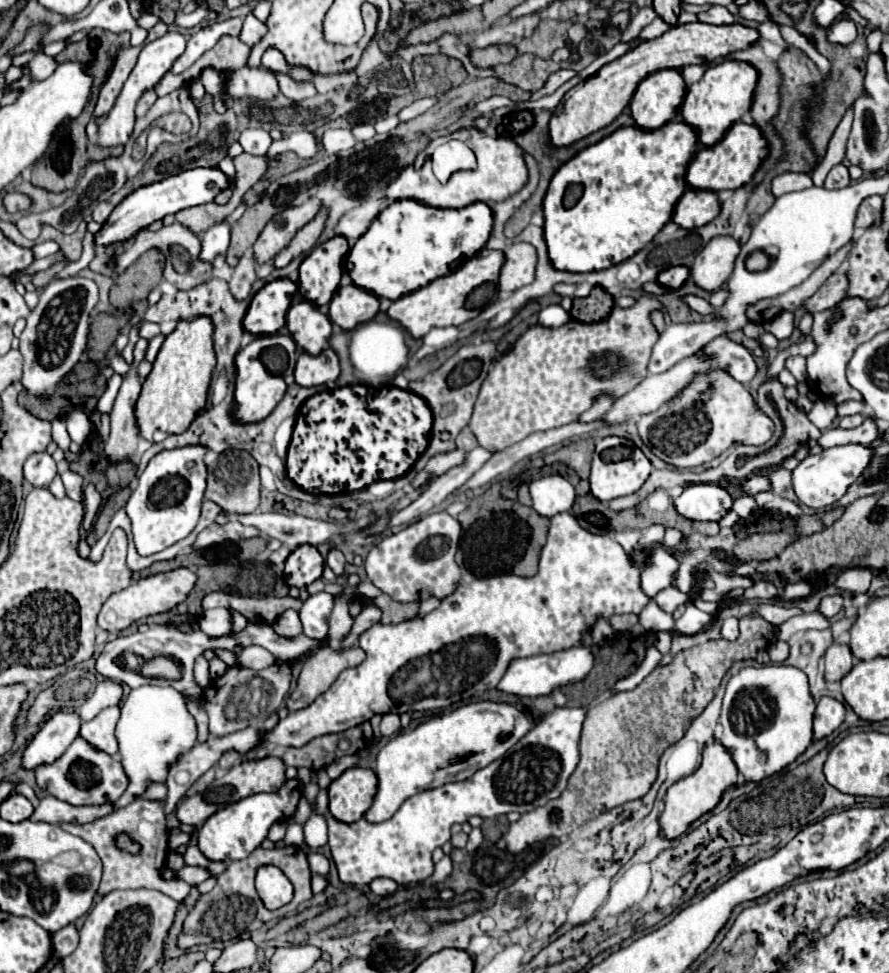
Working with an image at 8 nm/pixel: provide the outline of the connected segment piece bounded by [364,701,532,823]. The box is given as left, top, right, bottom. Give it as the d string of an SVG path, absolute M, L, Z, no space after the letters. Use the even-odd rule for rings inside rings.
M478 701L392 737L376 757L374 773L378 777L378 793L364 819L368 823L382 823L390 819L408 797L472 777L478 769L496 761L518 743L530 731L530 725L528 715L510 703Z

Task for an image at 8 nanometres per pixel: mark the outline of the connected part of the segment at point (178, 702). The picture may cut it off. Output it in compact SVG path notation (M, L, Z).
M144 685L132 689L122 703L122 715L116 725L118 755L128 777L128 789L114 803L114 809L130 805L152 783L166 783L170 763L176 763L186 751L196 745L196 721L186 709L184 697L172 687Z

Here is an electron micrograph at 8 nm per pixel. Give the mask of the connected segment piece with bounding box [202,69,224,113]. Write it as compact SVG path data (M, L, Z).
M206 69L206 71L202 73L202 83L204 83L206 91L208 91L208 93L214 97L214 105L216 105L216 111L218 111L218 113L222 113L222 111L224 111L224 107L222 107L220 91L222 91L224 83L220 81L220 75L218 75L218 71L216 71L216 69Z

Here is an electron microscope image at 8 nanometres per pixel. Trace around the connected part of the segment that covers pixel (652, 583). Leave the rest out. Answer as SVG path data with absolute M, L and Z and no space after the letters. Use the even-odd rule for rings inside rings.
M654 545L652 565L642 569L642 589L648 597L654 597L660 589L670 587L672 573L678 569L680 561L664 545Z

